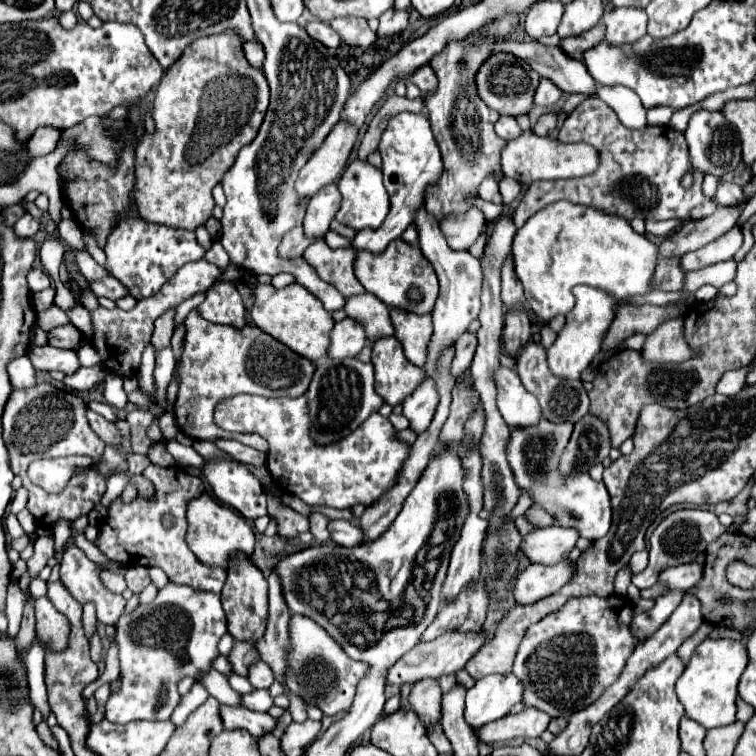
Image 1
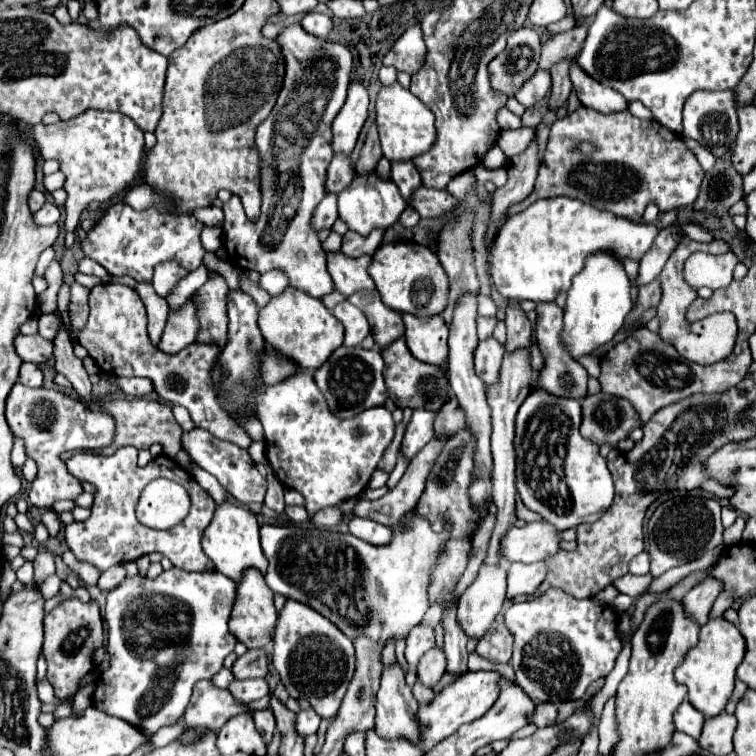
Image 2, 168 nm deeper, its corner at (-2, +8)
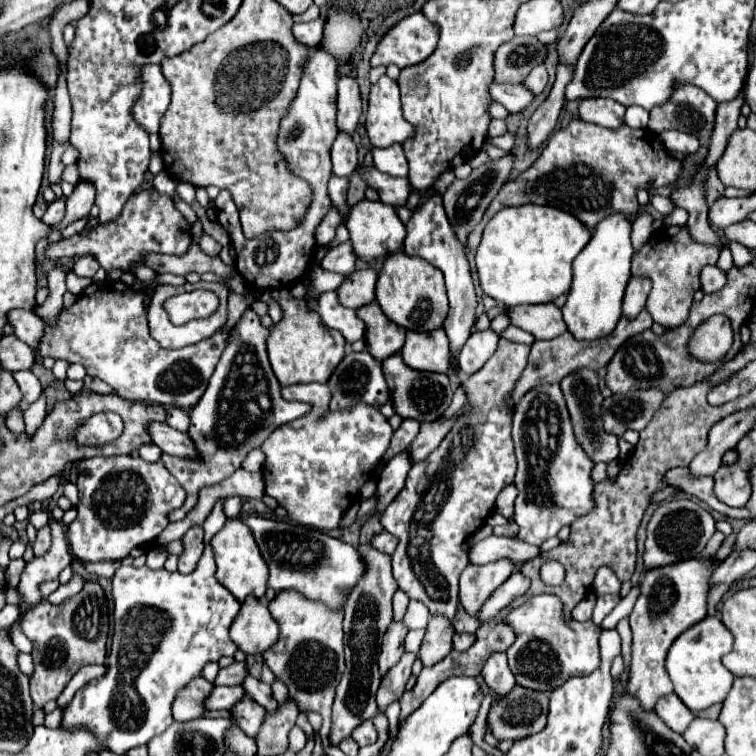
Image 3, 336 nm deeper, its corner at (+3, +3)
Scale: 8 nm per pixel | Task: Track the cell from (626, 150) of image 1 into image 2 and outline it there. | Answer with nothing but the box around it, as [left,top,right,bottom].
[508,106,704,222]

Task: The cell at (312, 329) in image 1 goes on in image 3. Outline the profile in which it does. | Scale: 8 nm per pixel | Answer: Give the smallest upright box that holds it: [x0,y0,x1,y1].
[267,287,347,387]

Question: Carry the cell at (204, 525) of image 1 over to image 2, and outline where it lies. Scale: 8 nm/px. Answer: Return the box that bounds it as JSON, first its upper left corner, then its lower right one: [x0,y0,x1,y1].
[202,502,268,582]

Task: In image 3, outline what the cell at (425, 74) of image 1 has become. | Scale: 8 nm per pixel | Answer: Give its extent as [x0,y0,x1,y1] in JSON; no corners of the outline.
[371,11,439,69]

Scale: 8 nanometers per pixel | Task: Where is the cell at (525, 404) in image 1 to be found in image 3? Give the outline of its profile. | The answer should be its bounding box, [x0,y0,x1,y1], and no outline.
[459,329,499,375]

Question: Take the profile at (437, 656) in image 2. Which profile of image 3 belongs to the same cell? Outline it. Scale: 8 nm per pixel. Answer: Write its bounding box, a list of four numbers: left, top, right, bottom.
[419,615,455,667]

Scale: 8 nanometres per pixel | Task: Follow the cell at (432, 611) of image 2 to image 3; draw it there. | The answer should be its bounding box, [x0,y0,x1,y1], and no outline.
[404,629,426,653]

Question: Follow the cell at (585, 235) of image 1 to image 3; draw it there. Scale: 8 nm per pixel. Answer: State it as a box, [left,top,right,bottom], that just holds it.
[475,205,591,305]

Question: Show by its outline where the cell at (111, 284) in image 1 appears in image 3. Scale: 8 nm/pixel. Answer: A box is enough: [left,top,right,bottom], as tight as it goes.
[73,255,99,277]

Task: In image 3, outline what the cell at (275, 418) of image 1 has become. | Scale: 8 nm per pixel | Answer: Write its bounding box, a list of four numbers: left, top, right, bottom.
[261,383,393,531]

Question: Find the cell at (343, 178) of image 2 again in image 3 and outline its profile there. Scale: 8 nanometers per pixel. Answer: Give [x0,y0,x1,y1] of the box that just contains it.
[331,133,359,177]

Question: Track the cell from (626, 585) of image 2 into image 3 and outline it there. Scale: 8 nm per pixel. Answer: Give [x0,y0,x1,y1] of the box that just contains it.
[593,567,621,595]

